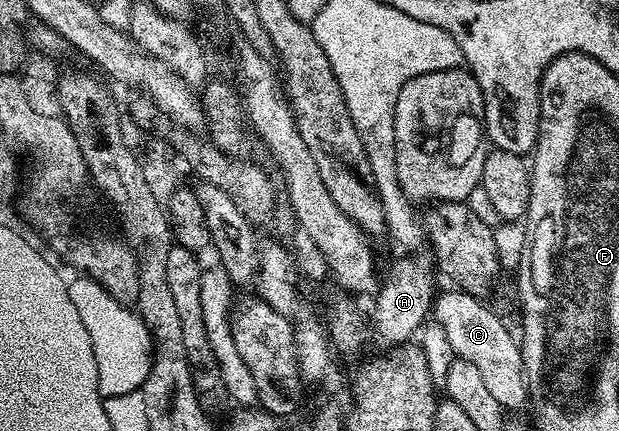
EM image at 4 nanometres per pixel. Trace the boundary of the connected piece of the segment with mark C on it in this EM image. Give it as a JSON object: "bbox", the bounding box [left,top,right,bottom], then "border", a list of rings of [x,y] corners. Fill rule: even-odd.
{"bbox":[432,289,529,410],"border":[[[451,289],[444,294],[442,292],[433,302],[432,317],[444,328],[445,338],[448,339],[451,352],[461,361],[472,363],[480,375],[483,376],[483,382],[487,390],[495,396],[496,401],[502,405],[505,410],[524,409],[529,400],[526,378],[523,375],[523,357],[521,344],[517,338],[510,333],[505,323],[488,307],[483,300],[472,296],[459,289]]]}

